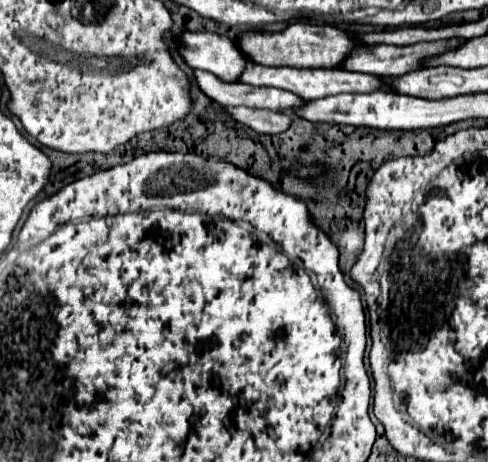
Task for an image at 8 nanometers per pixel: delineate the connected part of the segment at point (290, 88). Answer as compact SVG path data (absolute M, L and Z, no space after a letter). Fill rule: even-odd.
M249 64L245 72L239 76L241 82L251 84L251 86L273 86L281 88L287 92L297 94L303 100L313 100L313 98L325 98L333 94L343 94L343 92L373 92L373 90L385 90L391 92L389 86L381 82L379 76L371 74L357 74L357 72L347 72L347 70L309 70L309 68L291 68L291 66L261 66L261 64Z

